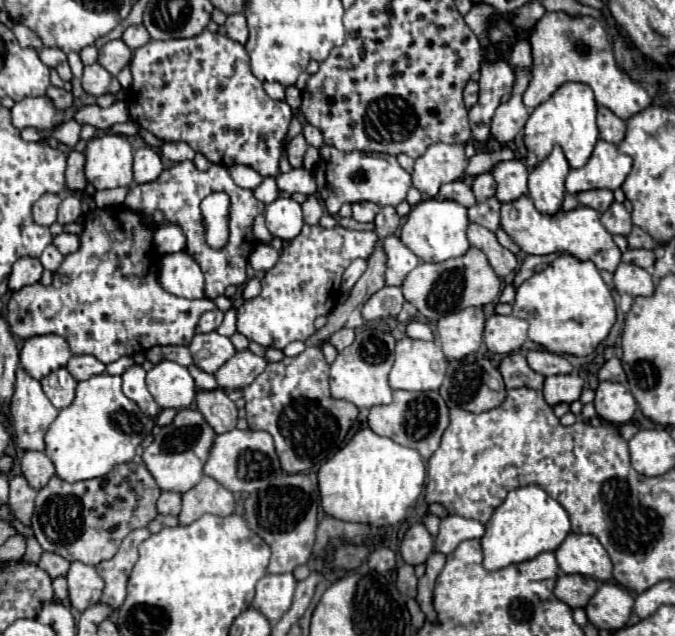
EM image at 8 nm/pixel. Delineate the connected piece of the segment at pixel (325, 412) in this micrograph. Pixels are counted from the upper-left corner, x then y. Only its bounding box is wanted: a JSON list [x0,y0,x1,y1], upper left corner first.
[242,347,358,473]

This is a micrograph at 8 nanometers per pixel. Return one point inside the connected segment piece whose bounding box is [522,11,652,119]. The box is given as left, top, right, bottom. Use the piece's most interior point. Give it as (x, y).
(564, 48)

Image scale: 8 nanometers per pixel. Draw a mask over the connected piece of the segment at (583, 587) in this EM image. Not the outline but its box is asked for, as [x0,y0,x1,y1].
[554,575,598,609]

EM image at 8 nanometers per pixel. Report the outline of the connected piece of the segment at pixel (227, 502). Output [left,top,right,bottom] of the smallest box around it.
[178,477,234,525]

